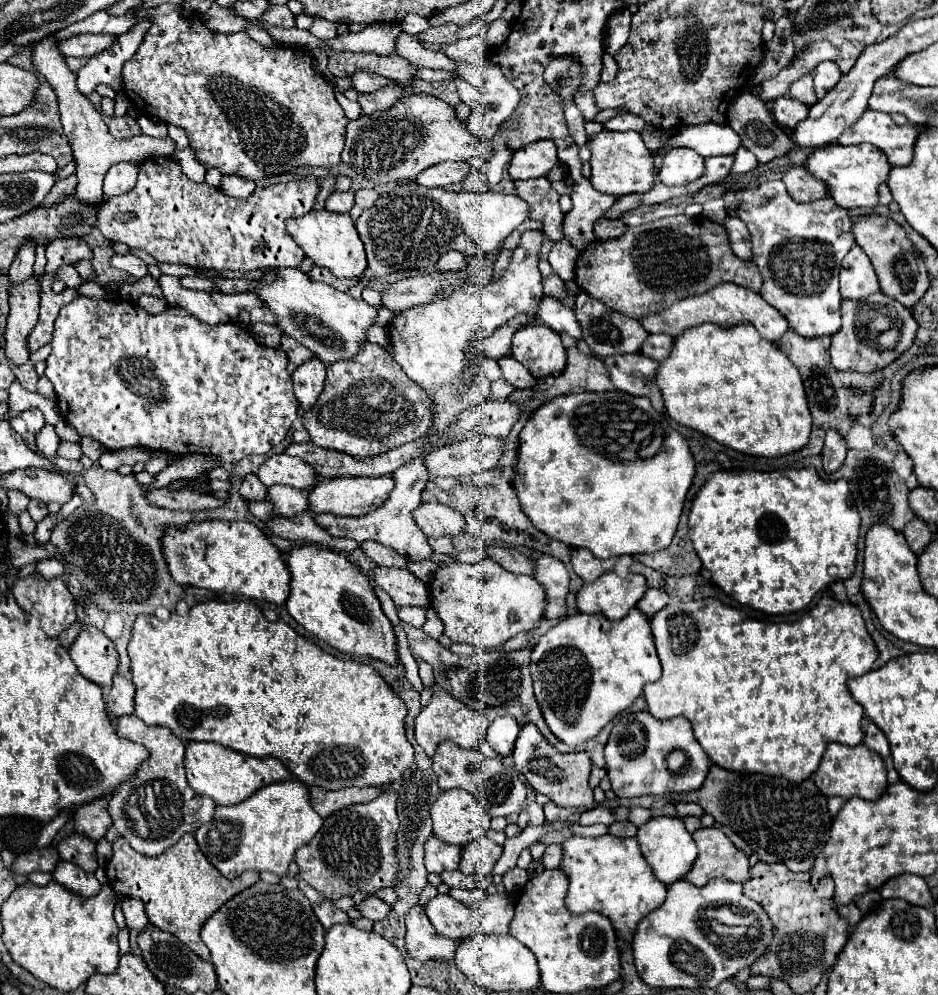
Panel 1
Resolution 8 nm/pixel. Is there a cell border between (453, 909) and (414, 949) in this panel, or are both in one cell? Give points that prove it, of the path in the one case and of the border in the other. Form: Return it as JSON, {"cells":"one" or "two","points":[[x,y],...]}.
{"cells":"two","points":[[424,905],[425,914],[427,915],[429,922],[434,926],[434,931],[437,933],[437,936],[440,936],[442,939],[451,939],[458,941]]}

